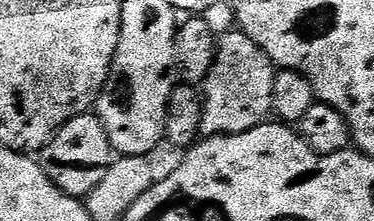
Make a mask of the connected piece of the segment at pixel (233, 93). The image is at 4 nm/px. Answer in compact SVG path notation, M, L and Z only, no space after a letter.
M239 30L227 32L216 42L216 57L210 74L202 85L204 113L202 114L201 133L209 136L233 136L248 132L252 128L265 123L272 112L272 78L274 65L272 59L265 54L254 41Z

